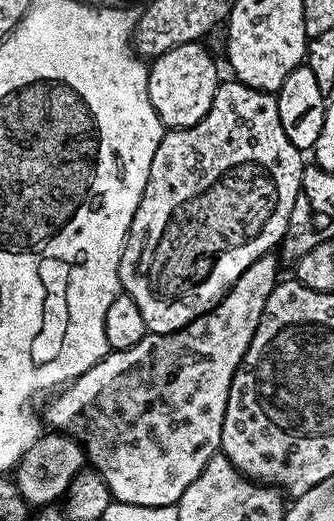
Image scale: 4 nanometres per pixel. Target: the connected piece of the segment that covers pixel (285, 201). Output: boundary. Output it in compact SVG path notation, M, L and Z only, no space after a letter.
M233 78L223 79L219 83L216 94L212 98L212 106L208 114L196 126L176 128L163 135L160 146L156 146L156 154L152 154L152 166L148 170L148 182L144 186L144 194L140 198L140 206L132 218L132 226L126 235L126 241L120 254L121 291L136 302L144 318L147 333L155 336L167 336L169 332L178 332L186 328L205 312L211 312L220 303L223 296L230 293L230 287L252 266L252 262L261 256L273 253L284 238L284 230L288 230L288 214L292 214L292 206L296 206L296 194L300 190L300 178L304 167L303 153L292 142L288 142L288 134L284 134L284 126L280 126L280 110L277 95L261 92L247 84L241 84Z

